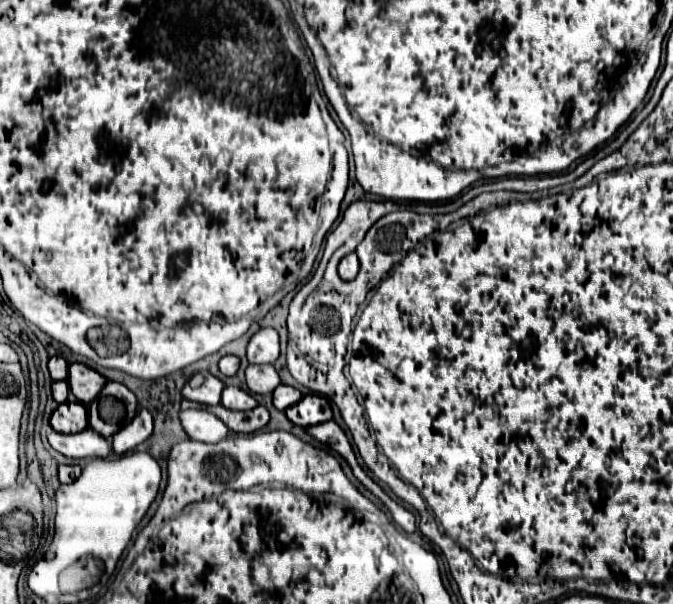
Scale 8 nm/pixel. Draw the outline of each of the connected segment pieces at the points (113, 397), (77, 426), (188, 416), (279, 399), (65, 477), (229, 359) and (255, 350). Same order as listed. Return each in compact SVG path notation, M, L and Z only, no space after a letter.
M106 382L94 404L88 406L88 424L104 438L110 438L134 418L136 408L138 402L126 386L118 382Z
M64 402L52 412L50 426L62 434L86 430L86 408L80 402Z
M182 410L180 412L180 422L188 434L190 440L206 442L206 444L216 444L228 436L226 424L210 414L208 410Z
M280 384L280 386L274 390L272 398L274 398L274 406L276 406L278 410L286 410L286 408L292 406L294 402L298 402L298 400L302 398L302 394L300 394L300 390L296 390L296 388L292 388L292 386Z
M58 466L58 478L62 484L74 482L74 478L78 478L78 474L80 474L80 466Z
M224 356L224 358L218 362L218 368L220 368L222 374L234 376L236 370L238 370L238 364L240 364L240 360L238 360L236 356Z
M260 328L248 342L250 364L274 364L280 354L278 332L274 328Z

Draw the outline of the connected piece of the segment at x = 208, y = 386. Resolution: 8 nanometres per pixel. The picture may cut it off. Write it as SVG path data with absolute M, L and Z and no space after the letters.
M202 372L202 376L204 376L202 386L198 386L198 388L190 388L190 384L186 384L186 386L182 388L182 396L188 398L188 400L206 404L206 406L220 404L220 394L222 394L224 384L222 384L216 376L208 374L208 372Z

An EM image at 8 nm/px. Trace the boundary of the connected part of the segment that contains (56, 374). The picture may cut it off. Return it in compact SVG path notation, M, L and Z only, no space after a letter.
M52 356L52 358L48 360L48 370L50 370L50 378L52 378L52 380L66 380L68 364L66 364L64 358Z

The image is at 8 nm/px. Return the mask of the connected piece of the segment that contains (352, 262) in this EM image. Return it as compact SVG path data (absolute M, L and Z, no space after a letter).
M354 252L348 254L348 256L340 262L338 272L340 272L340 278L346 280L346 282L350 282L350 280L356 278L356 274L358 274L358 258L356 258Z

